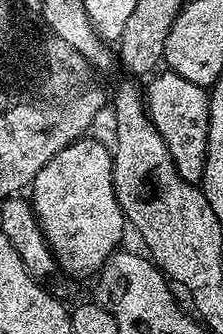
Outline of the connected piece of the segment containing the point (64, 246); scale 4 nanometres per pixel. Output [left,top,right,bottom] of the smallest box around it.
[30,136,126,276]

